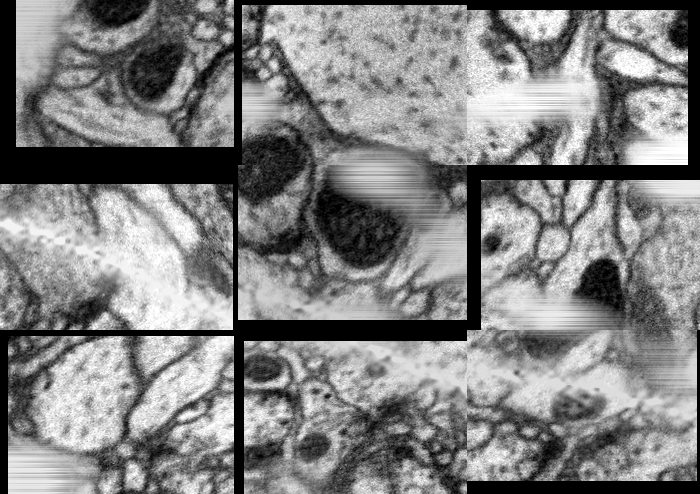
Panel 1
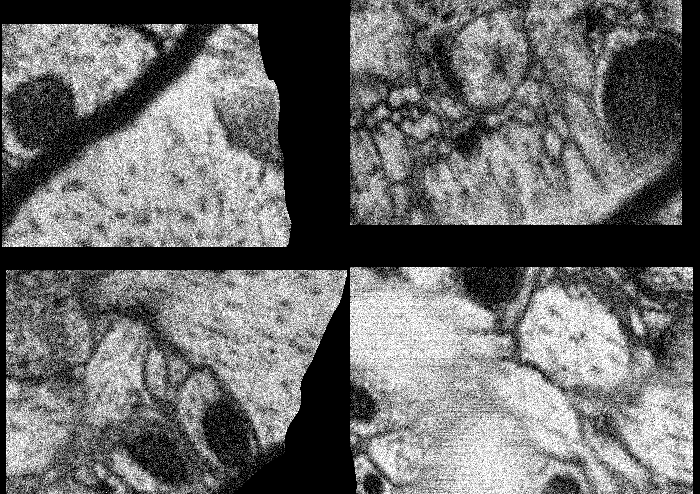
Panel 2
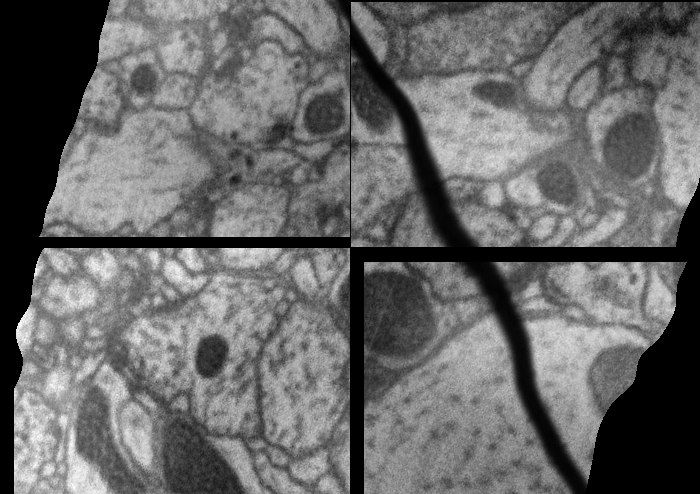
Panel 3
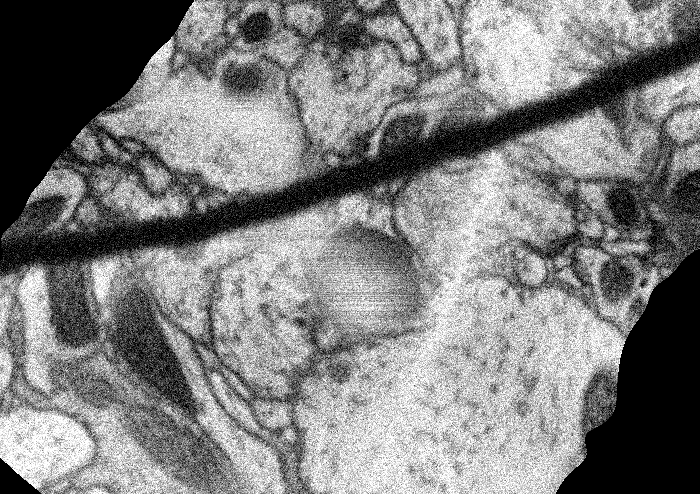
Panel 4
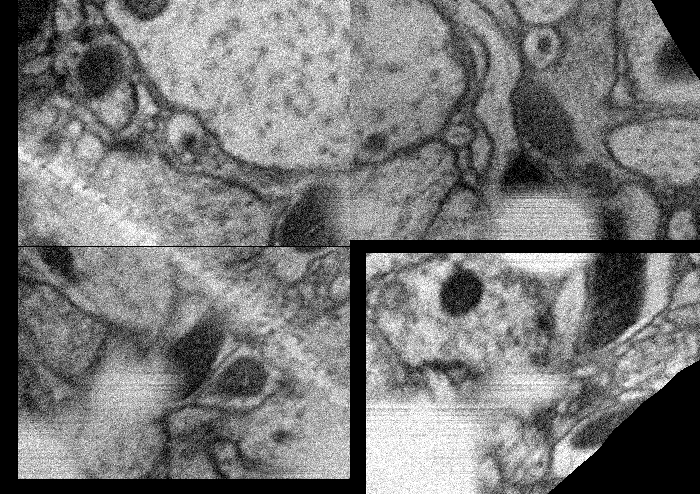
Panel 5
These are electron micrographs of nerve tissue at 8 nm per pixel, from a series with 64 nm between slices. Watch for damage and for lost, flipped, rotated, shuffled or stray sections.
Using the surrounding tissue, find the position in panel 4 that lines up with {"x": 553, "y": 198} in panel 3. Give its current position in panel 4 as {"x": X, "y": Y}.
{"x": 612, "y": 210}

